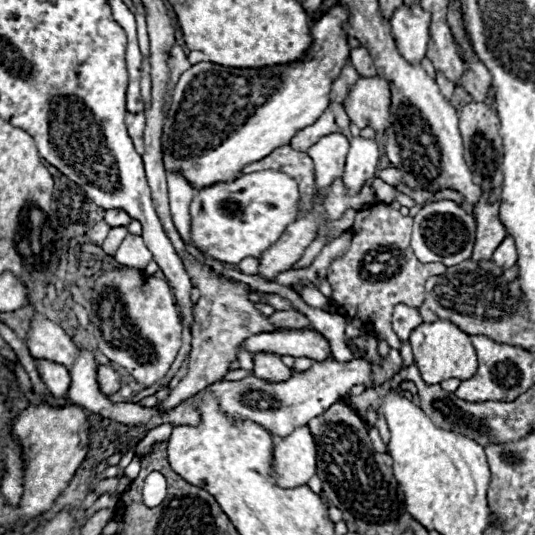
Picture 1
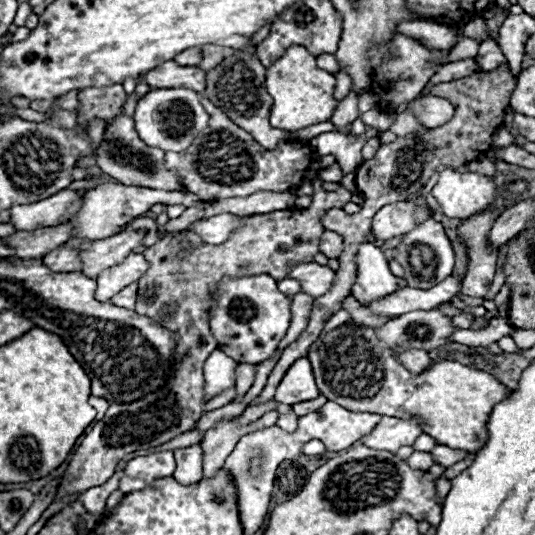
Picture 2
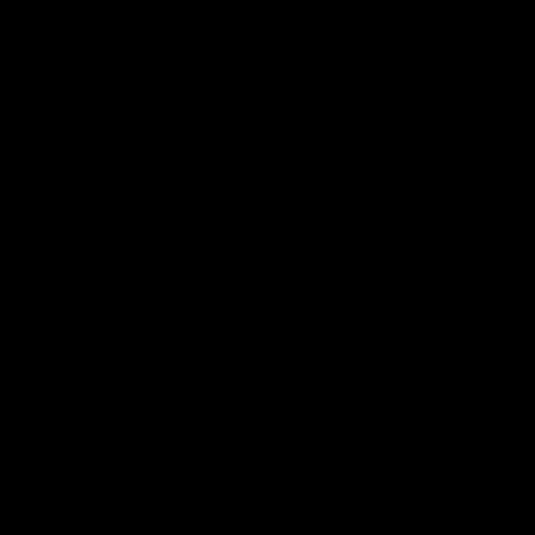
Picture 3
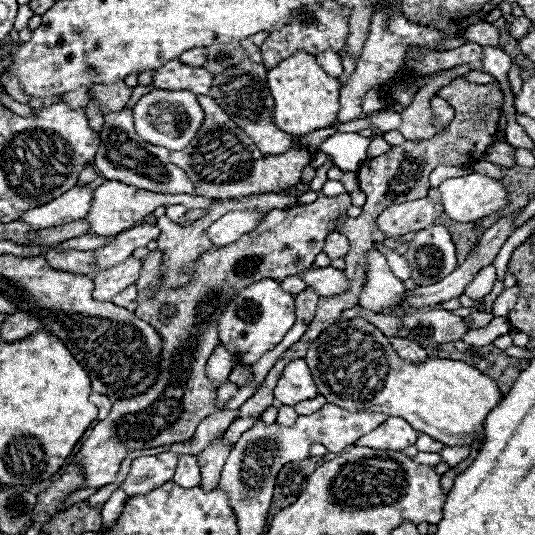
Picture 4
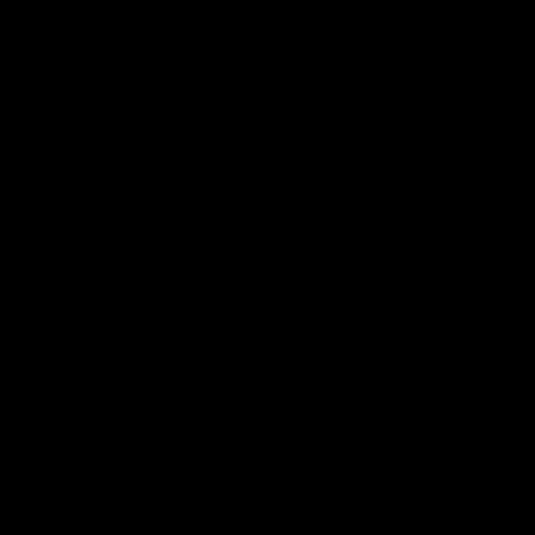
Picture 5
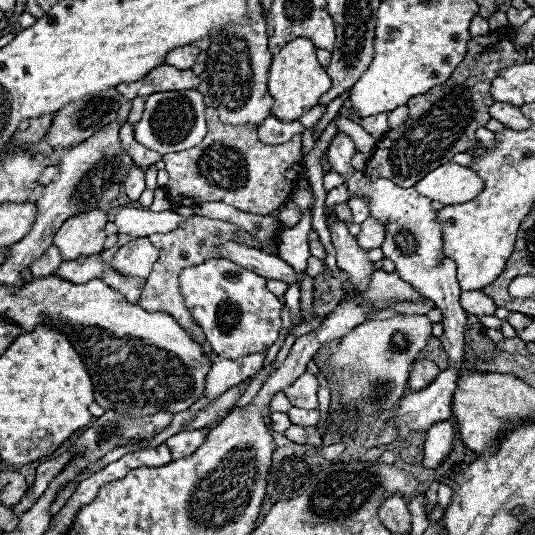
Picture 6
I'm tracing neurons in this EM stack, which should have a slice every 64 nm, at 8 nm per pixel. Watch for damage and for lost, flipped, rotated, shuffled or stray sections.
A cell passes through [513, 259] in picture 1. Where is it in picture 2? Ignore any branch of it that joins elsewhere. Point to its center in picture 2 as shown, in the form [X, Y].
[192, 57]

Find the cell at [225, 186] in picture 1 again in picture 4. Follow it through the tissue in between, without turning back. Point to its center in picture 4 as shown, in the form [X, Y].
[253, 322]

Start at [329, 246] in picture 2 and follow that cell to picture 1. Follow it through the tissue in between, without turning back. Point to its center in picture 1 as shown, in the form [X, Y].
[289, 319]

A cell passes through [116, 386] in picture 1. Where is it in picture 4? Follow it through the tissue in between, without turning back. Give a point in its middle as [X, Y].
[409, 350]

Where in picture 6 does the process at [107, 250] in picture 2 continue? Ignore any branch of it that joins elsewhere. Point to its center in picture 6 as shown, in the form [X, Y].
[79, 271]

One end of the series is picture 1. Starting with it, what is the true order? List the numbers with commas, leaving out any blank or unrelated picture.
1, 6, 2, 4

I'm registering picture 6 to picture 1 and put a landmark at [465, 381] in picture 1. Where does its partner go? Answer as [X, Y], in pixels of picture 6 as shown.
[315, 42]

